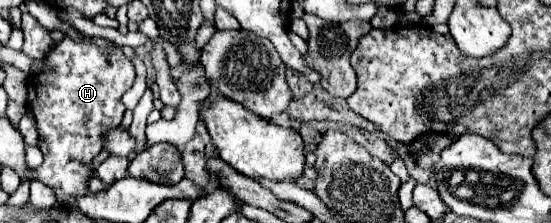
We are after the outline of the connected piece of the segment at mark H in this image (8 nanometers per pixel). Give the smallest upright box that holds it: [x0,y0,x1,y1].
[27,36,135,202]

